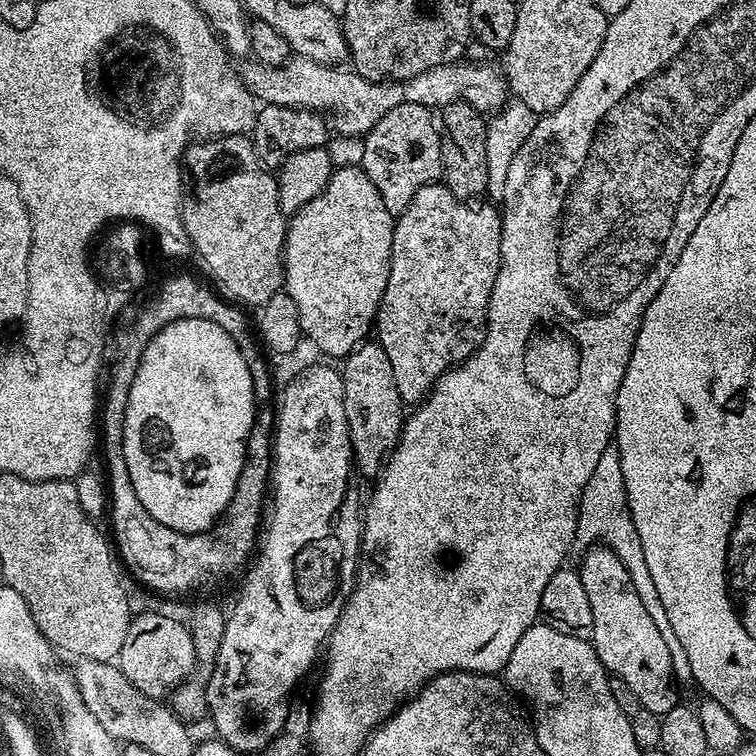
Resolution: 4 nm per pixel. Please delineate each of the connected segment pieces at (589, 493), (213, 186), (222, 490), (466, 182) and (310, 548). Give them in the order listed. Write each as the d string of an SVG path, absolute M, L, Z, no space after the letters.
M609 445L602 452L594 472L590 476L590 481L583 488L583 494L578 501L576 517L576 539L575 541L583 546L590 546L594 543L602 543L618 555L626 570L630 573L631 581L638 598L643 606L649 611L650 618L661 631L662 638L666 638L666 644L674 656L681 653L681 643L678 642L677 634L670 624L670 618L663 609L662 598L655 587L654 578L650 575L650 570L646 563L646 554L643 553L642 540L638 535L638 530L634 527L633 516L629 512L628 499L625 496L625 483L622 481L621 458L615 445Z
M251 135L214 136L188 145L183 156L186 172L196 183L192 200L183 201L180 218L188 235L187 243L196 247L204 259L208 272L217 280L219 291L237 305L266 303L284 287L284 239L288 233L288 220L282 206L278 206L276 176L265 168L252 142Z
M186 318L185 320L175 320L170 322L162 330L158 330L152 336L152 341L144 347L144 352L140 355L138 362L138 370L134 374L134 382L130 382L130 398L126 402L126 418L124 419L124 437L122 438L122 450L126 458L126 470L130 470L130 482L134 486L134 494L138 494L138 502L142 502L142 506L146 506L146 514L150 514L150 518L156 518L158 522L162 522L163 526L168 526L170 530L182 532L206 532L228 510L228 504L232 501L234 490L238 486L238 478L244 469L244 459L246 458L246 442L250 438L250 430L256 421L258 411L258 403L254 396L254 383L250 378L250 369L246 366L246 361L242 358L242 350L238 350L238 346L234 342L234 338L230 334L226 334L226 330L222 330L222 326L218 326L218 322L210 322L209 320L199 320L198 318Z
M464 100L447 104L439 113L438 127L442 133L440 145L442 146L442 166L444 174L443 183L460 200L469 202L483 197L488 190L486 178L486 130L488 120L474 106Z
M312 364L309 368L304 368L300 373L297 374L296 377L293 378L292 381L289 382L288 385L284 388L284 393L280 396L280 409L275 409L274 412L274 443L272 446L272 474L270 477L270 507L266 512L266 519L262 524L262 531L258 536L258 547L254 552L254 559L251 561L250 567L252 569L249 570L248 573L244 576L244 585L240 588L240 593L236 596L236 601L232 604L232 612L227 613L225 622L224 622L224 633L222 634L222 642L218 648L218 654L216 655L216 663L212 665L210 669L210 675L212 677L207 677L206 687L208 689L208 713L210 715L210 721L212 720L212 724L216 727L215 735L227 742L231 748L234 750L238 750L242 754L248 754L248 752L256 752L256 754L263 753L264 749L268 747L269 744L272 743L273 740L276 739L277 736L280 735L284 730L284 723L288 720L288 713L290 711L290 703L288 704L288 699L292 696L292 691L296 688L296 683L299 682L300 679L303 678L304 675L308 672L308 667L311 666L312 662L317 661L318 652L316 656L316 650L321 649L322 643L331 635L333 628L335 627L336 621L340 618L340 613L344 610L344 603L348 601L348 596L352 592L353 587L356 582L356 577L358 575L358 563L356 564L356 559L359 556L362 556L362 496L360 500L360 496L358 493L352 489L352 472L354 476L354 457L352 455L352 443L350 442L350 434L348 433L348 423L346 422L346 406L344 405L344 377L341 375L339 371L336 372L331 368L328 364Z

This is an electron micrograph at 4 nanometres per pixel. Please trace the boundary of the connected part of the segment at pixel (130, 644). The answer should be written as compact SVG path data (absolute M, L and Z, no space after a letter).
M164 612L133 615L132 624L126 630L126 642L122 642L118 667L134 686L138 686L138 690L142 690L142 694L155 700L164 700L174 686L191 677L192 668L197 667L189 625Z

